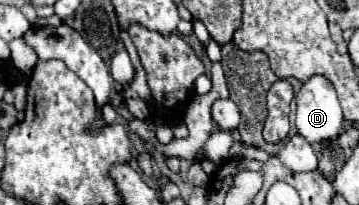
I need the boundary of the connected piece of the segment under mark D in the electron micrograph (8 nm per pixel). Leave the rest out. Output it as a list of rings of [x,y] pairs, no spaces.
[[[309,78],[297,94],[297,118],[295,126],[299,134],[309,142],[323,142],[337,138],[343,130],[343,114],[337,102],[333,86],[321,78]]]

